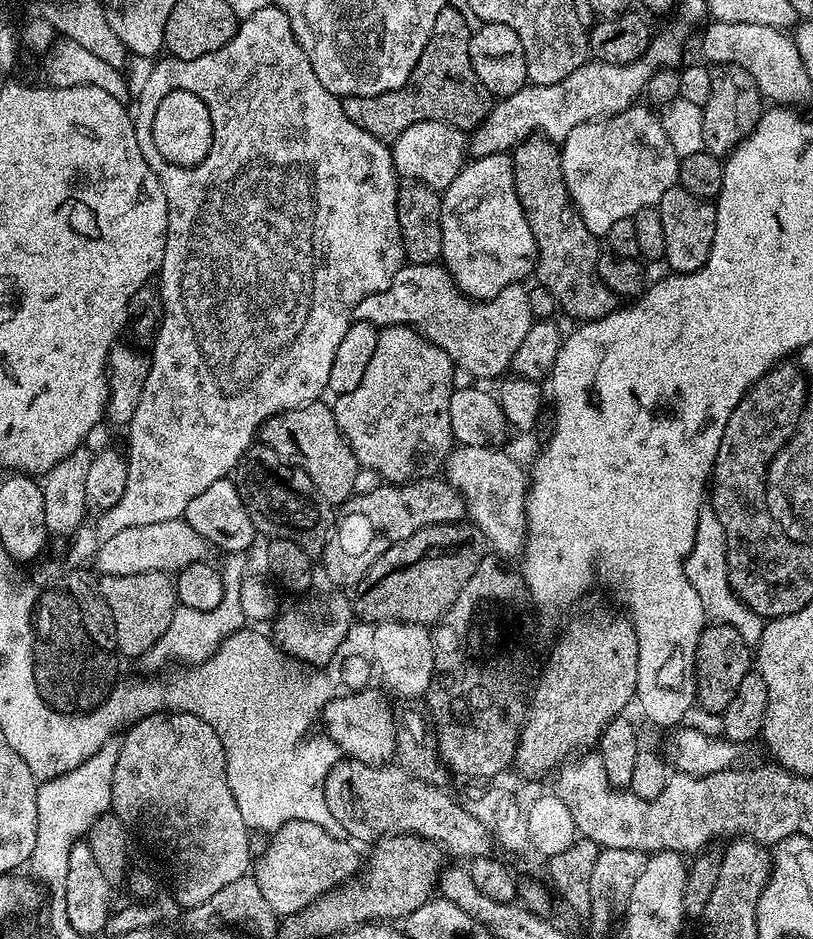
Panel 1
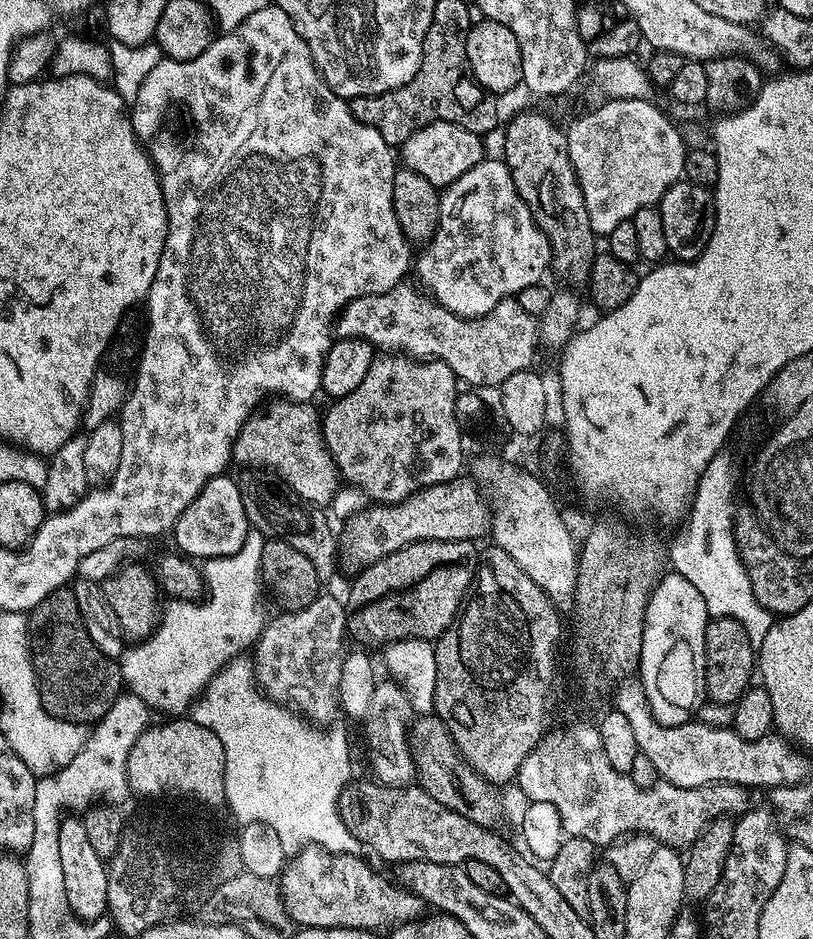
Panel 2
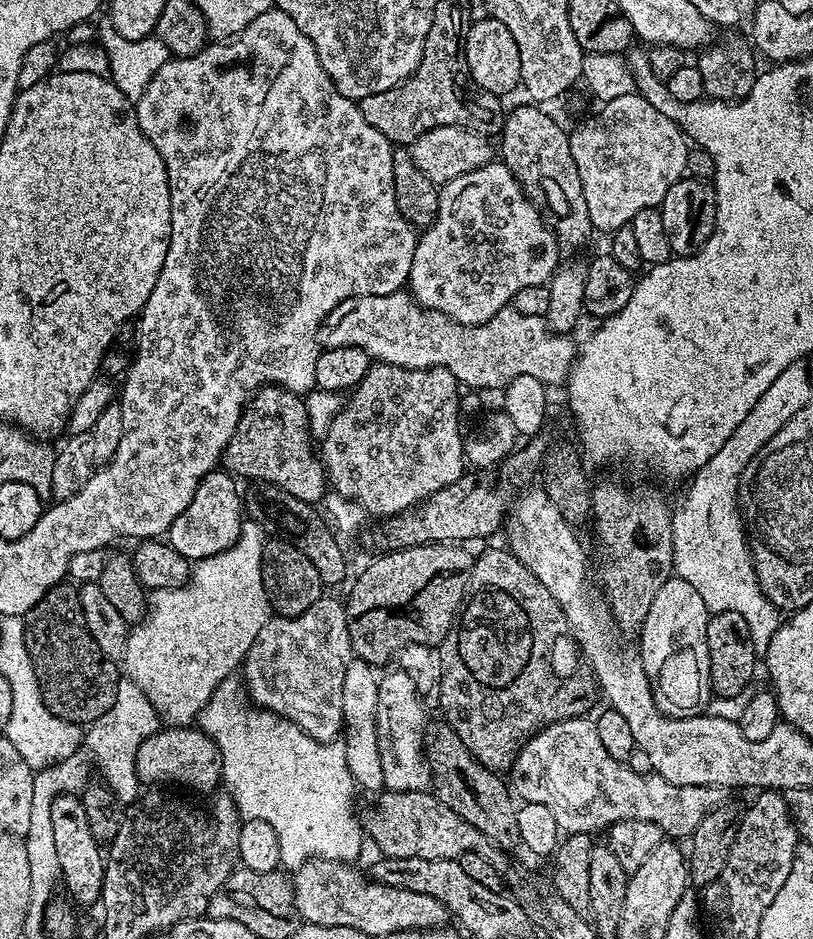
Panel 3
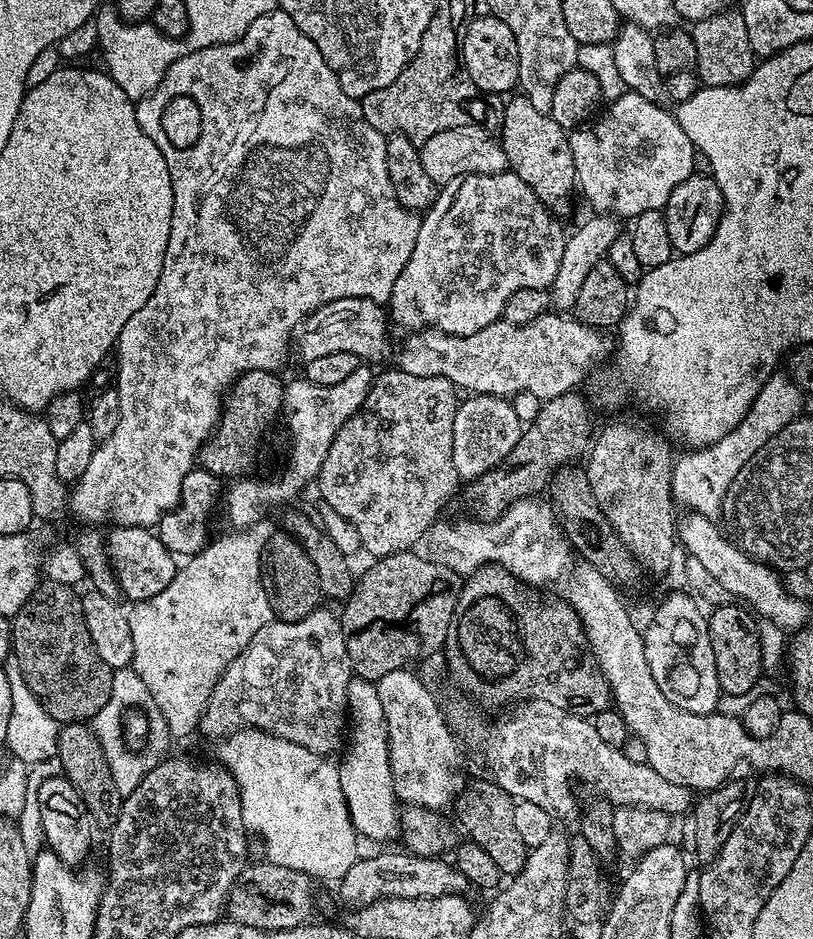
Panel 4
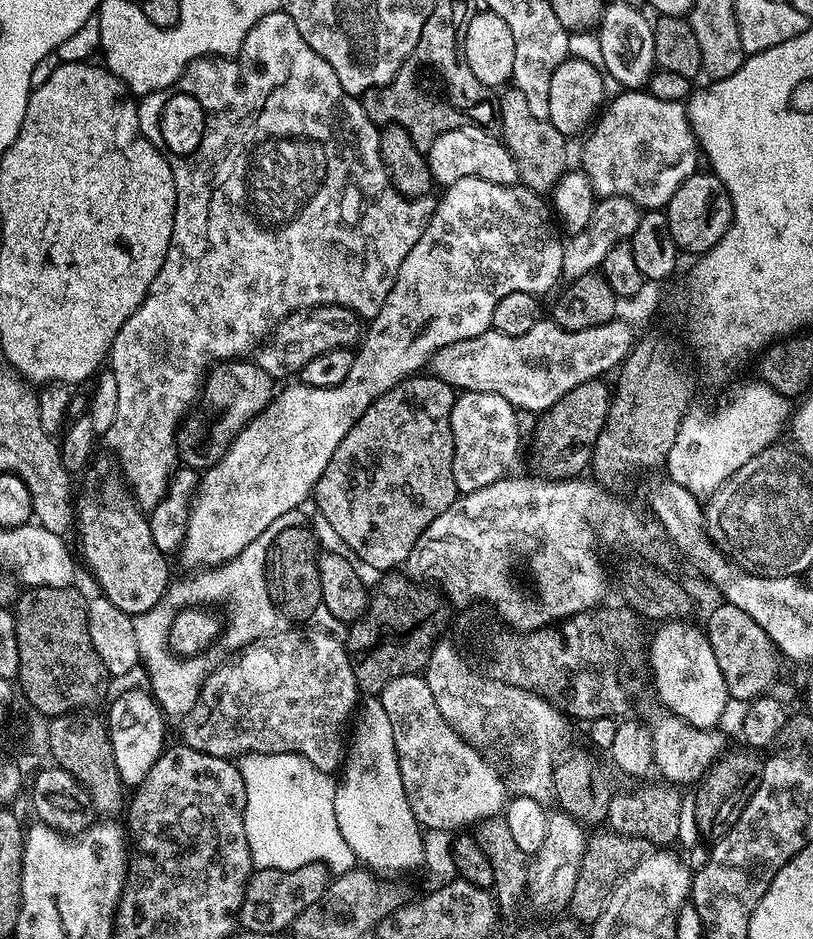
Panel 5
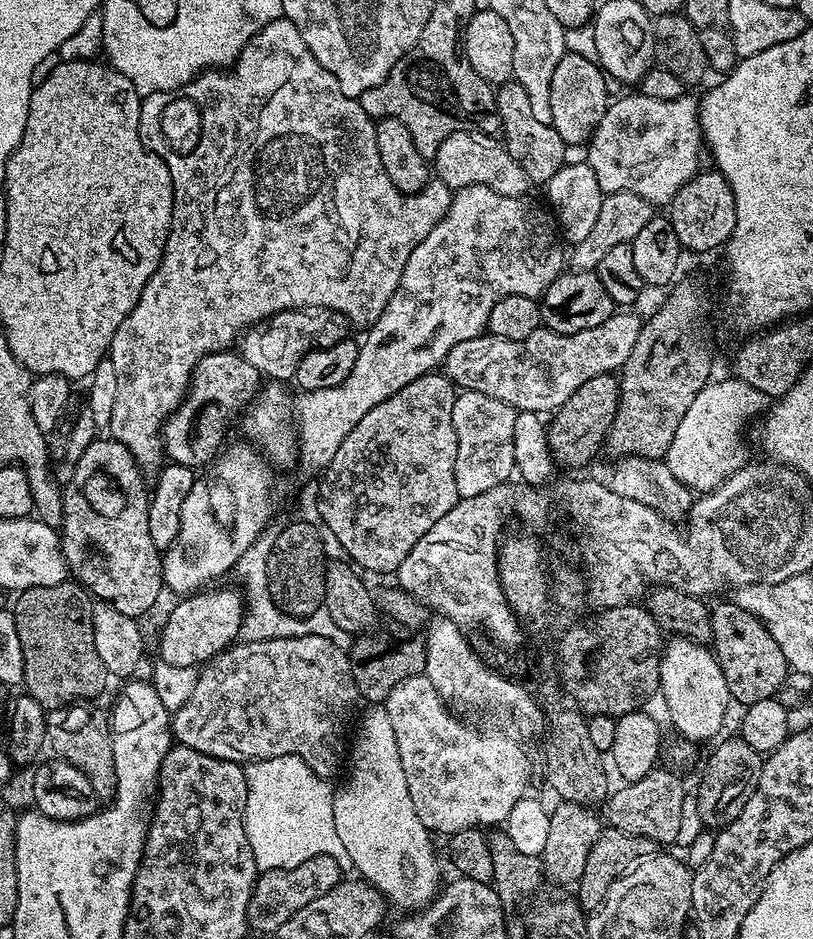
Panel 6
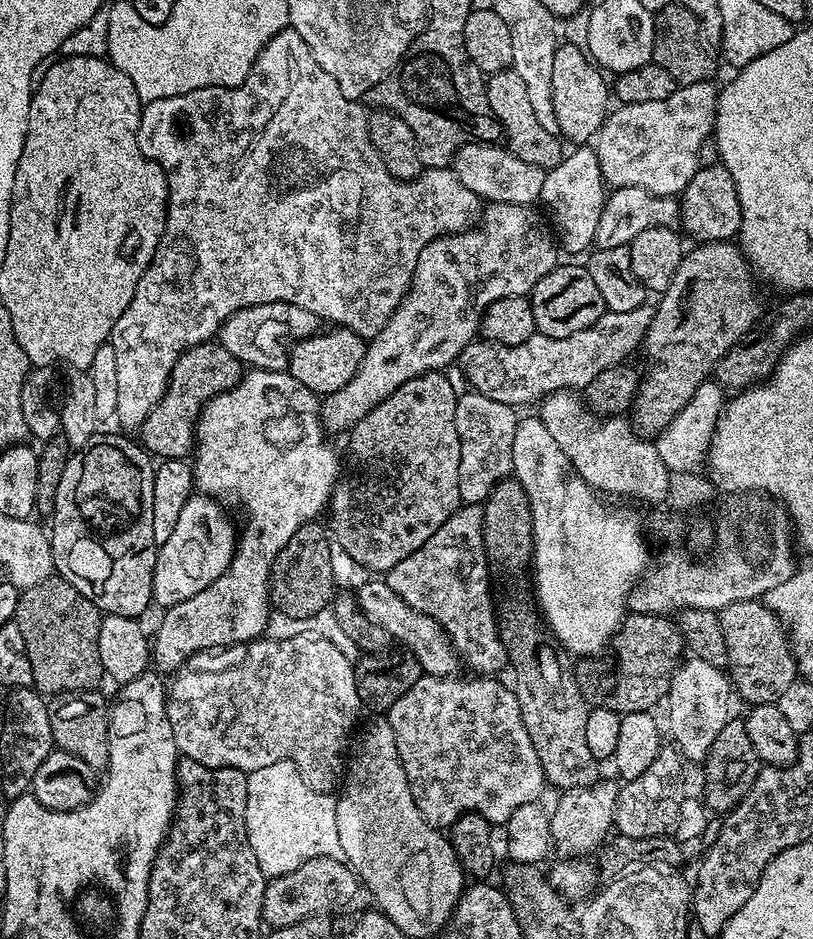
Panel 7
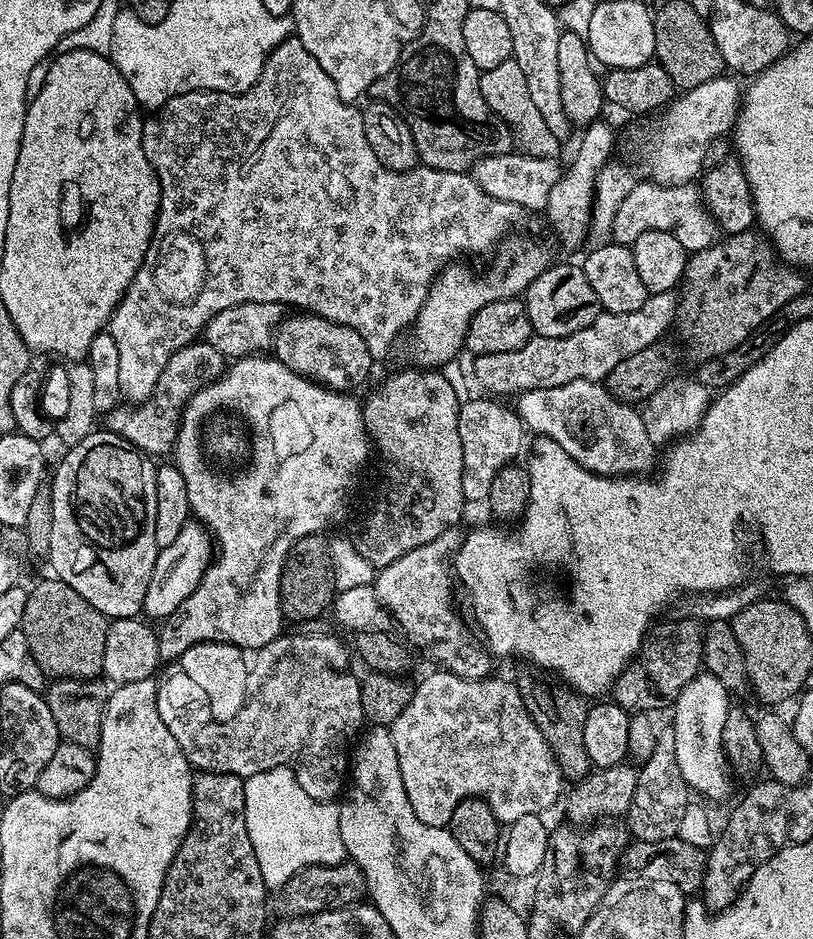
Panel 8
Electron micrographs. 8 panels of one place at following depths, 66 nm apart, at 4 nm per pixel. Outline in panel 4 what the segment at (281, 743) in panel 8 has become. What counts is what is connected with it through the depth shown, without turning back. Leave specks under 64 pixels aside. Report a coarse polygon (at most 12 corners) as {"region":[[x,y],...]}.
{"region":[[337,613],[273,619],[199,735],[257,728],[331,757],[352,663]]}

